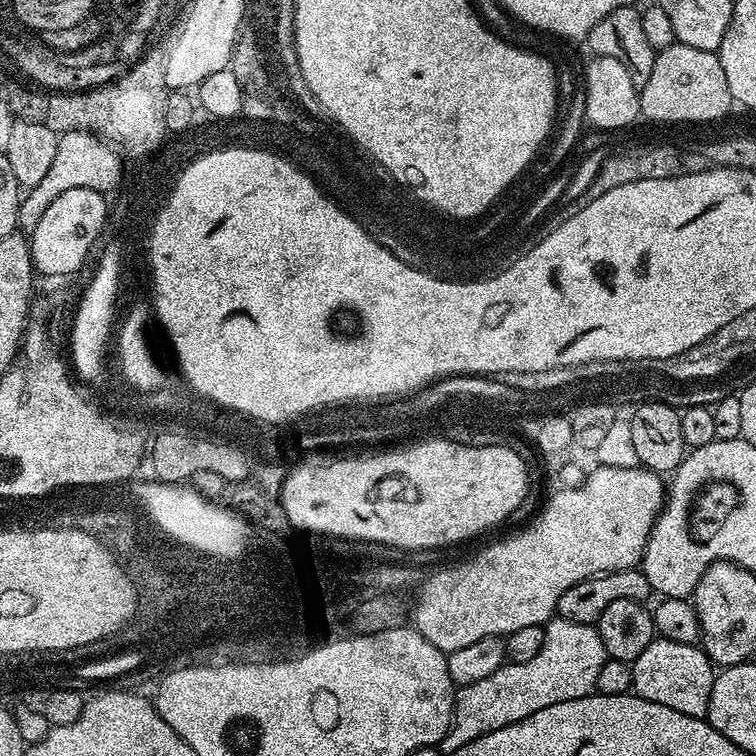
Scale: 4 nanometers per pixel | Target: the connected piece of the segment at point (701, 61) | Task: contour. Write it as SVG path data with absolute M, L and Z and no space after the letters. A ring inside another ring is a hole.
M679 42L657 51L654 70L650 70L650 79L644 88L639 89L639 94L640 116L657 120L665 126L672 126L675 120L702 121L714 118L720 122L734 108L730 86L726 86L726 70L722 70L719 55L694 50L694 46Z

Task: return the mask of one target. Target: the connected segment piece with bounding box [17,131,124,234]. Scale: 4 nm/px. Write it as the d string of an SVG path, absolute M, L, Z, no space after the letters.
M70 131L61 133L57 139L53 164L38 185L27 189L21 197L19 206L19 222L17 227L26 234L38 226L38 221L45 214L47 206L66 190L90 189L95 192L111 194L120 184L124 176L124 168L120 165L120 156L109 141L96 136L93 132Z

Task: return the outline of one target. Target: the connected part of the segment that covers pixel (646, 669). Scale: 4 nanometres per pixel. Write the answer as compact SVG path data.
M657 638L642 650L642 654L638 654L631 666L632 692L635 695L658 702L658 706L670 706L670 710L678 710L678 714L707 717L716 672L703 647Z

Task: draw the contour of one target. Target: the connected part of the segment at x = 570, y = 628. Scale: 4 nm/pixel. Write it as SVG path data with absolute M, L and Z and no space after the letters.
M553 618L543 629L542 650L530 662L506 662L494 674L465 684L455 693L452 725L438 745L441 753L454 754L466 742L474 742L474 738L482 738L490 730L522 722L522 718L530 718L530 714L538 714L538 710L554 706L554 702L570 702L596 692L598 673L608 659L596 625Z

